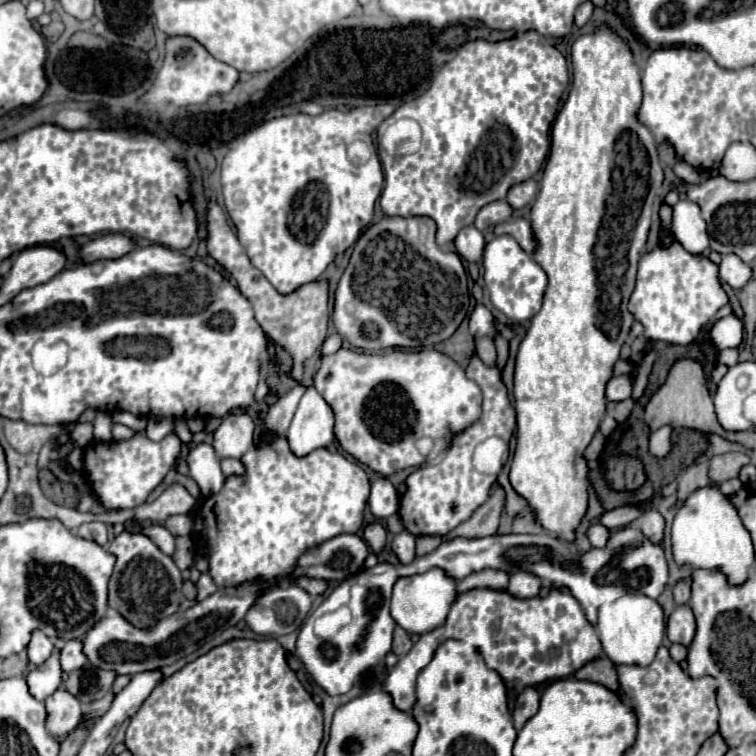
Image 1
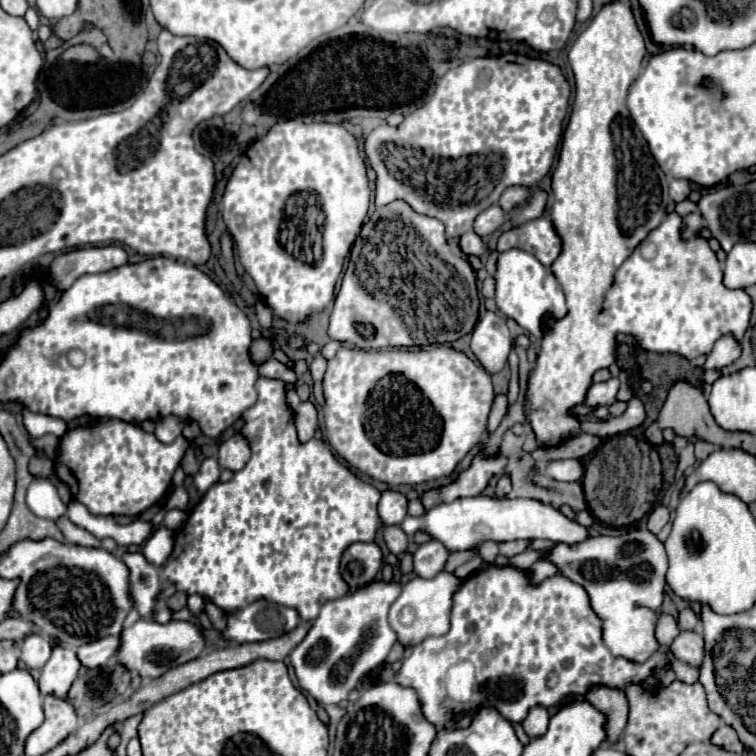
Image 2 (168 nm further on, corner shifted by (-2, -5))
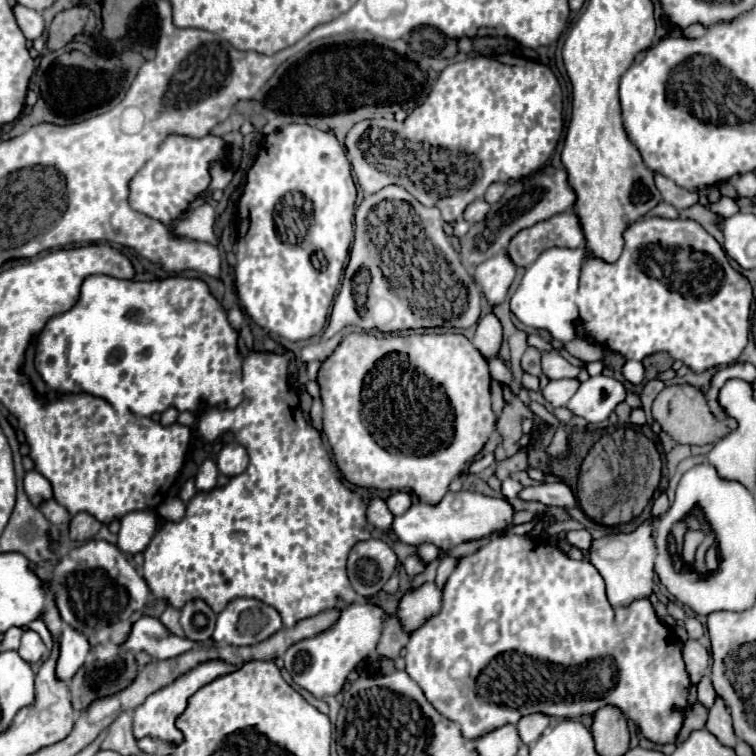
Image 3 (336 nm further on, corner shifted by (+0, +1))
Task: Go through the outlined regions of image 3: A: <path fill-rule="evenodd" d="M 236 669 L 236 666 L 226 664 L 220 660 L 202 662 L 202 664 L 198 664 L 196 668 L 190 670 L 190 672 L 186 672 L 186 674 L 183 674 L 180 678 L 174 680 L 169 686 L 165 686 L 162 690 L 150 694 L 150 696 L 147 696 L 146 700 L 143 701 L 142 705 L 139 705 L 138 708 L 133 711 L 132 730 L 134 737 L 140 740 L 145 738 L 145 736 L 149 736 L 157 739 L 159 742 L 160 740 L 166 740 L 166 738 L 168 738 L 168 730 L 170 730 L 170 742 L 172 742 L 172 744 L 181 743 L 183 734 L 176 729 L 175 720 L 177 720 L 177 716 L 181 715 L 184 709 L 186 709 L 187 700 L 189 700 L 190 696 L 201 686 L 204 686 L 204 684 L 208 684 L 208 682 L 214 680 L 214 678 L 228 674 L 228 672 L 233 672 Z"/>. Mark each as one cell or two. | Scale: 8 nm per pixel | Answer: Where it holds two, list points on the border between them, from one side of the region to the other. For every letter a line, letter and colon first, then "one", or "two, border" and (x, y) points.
A: one

